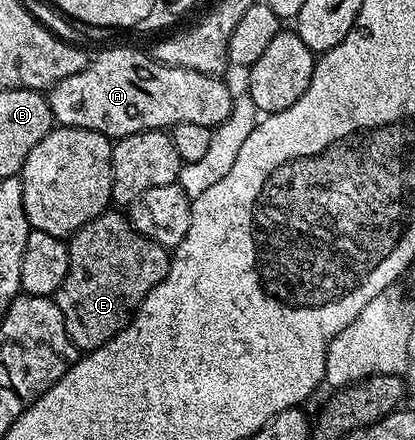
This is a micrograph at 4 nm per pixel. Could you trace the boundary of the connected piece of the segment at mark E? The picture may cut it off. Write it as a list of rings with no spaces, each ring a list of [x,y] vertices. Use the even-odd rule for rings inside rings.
[[[116,208],[105,210],[103,214],[90,220],[81,230],[71,235],[68,255],[70,264],[66,268],[66,280],[62,280],[60,289],[56,291],[54,297],[58,308],[62,308],[62,320],[66,324],[66,332],[80,352],[97,350],[99,346],[118,336],[118,332],[126,329],[148,293],[166,276],[170,261],[169,247],[139,234],[132,227],[132,220],[127,213]]]

